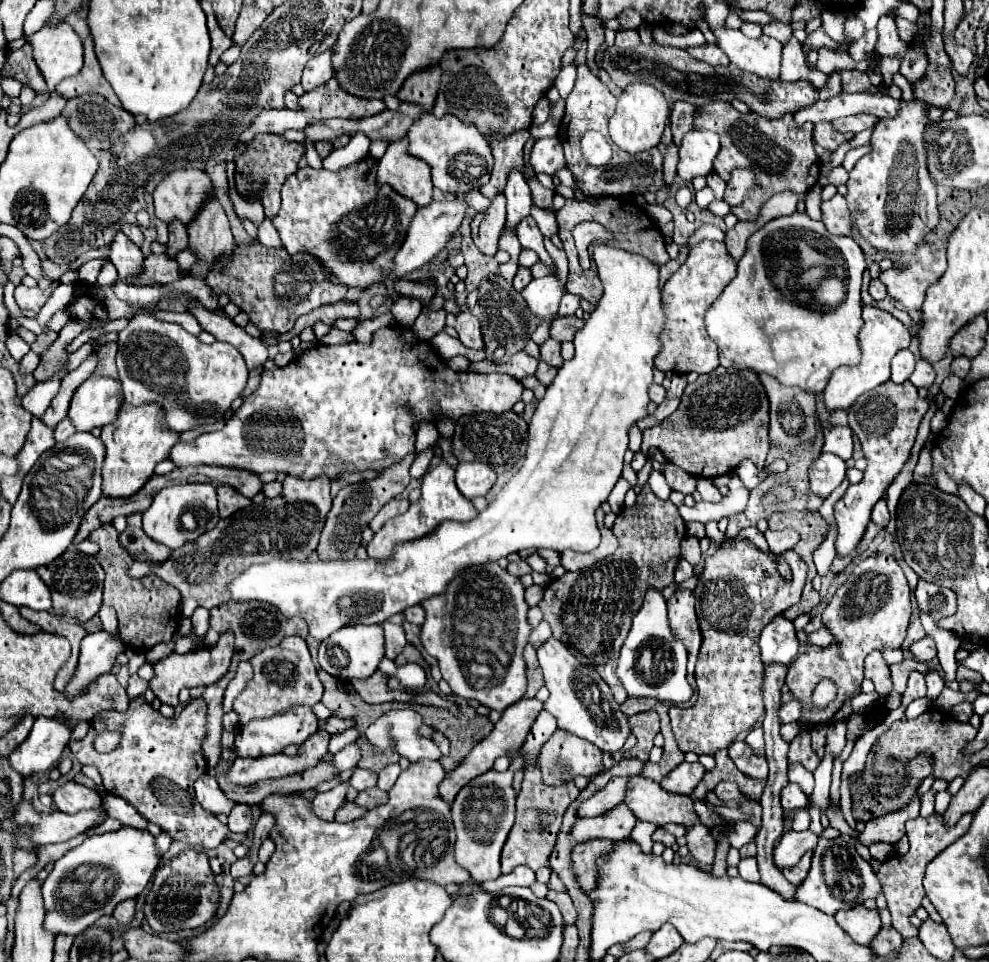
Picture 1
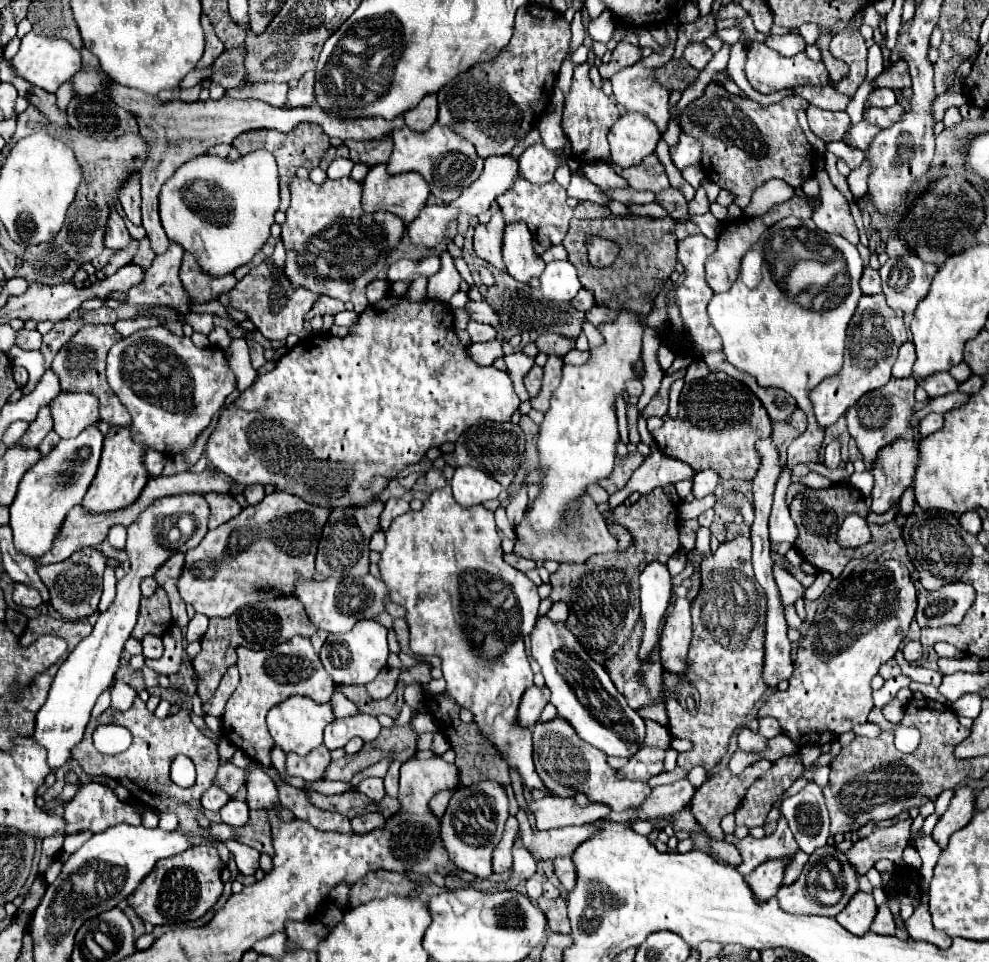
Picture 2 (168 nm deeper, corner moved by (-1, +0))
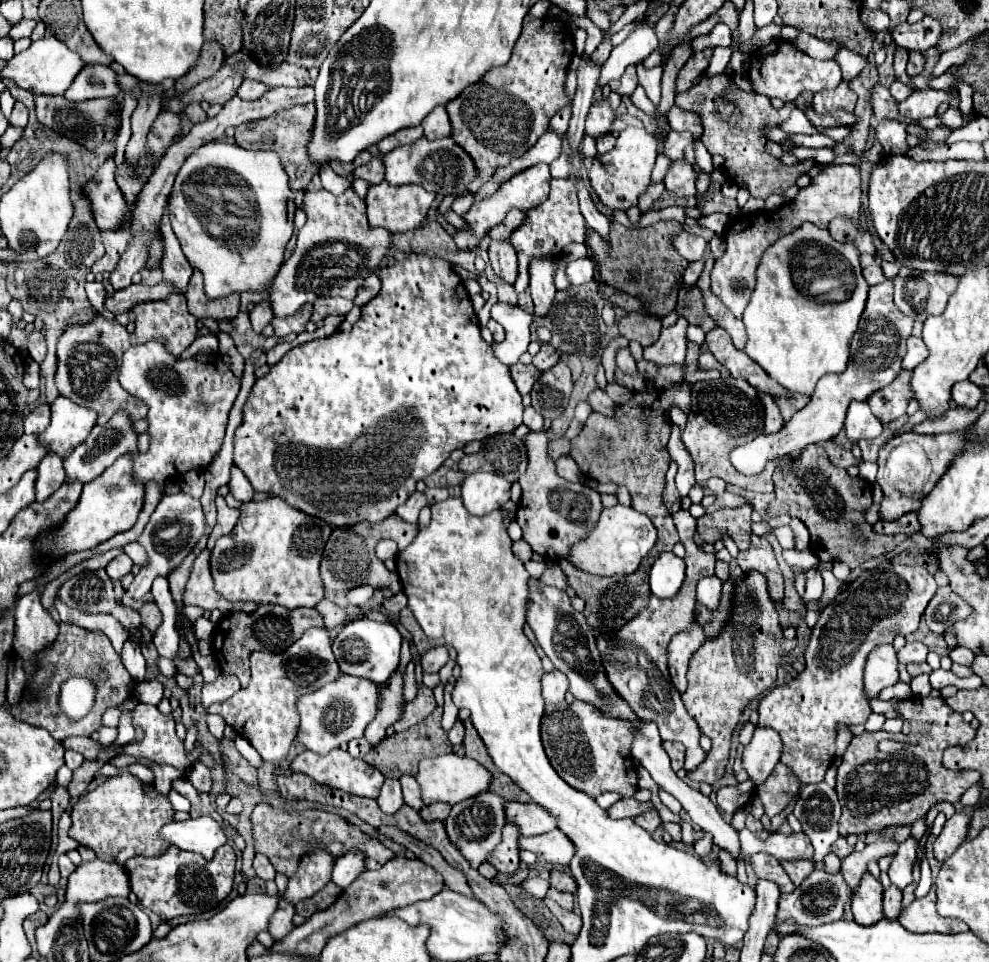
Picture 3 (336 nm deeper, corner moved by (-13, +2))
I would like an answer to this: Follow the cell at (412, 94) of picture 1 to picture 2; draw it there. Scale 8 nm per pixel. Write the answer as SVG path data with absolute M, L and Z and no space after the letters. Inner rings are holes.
M430 93L430 95L424 95L422 101L414 109L406 111L404 121L414 131L426 131L436 121L436 113L438 113L436 93Z

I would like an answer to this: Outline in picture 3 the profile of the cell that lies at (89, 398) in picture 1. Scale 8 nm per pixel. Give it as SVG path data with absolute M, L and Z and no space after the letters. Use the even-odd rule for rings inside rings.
M58 397L52 405L52 421L44 433L38 435L38 443L66 459L80 443L86 441L92 427L96 425L96 413L78 407L66 397Z

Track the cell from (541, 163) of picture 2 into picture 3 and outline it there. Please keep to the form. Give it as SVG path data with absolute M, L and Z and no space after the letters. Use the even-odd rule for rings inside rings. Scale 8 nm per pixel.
M532 165L528 167L526 171L514 175L514 179L508 179L506 183L502 183L502 187L498 187L498 191L486 199L480 199L476 201L468 213L462 215L466 227L464 229L456 229L454 233L454 243L458 245L458 249L466 251L466 249L476 249L476 245L490 233L492 227L496 225L502 225L506 213L510 209L520 209L520 211L528 211L528 209L534 209L538 207L540 203L544 203L548 199L548 191L550 191L550 169L548 165Z

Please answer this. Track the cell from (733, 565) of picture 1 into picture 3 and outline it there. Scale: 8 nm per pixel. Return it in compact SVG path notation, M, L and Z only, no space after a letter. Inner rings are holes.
M750 571L742 581L736 581L736 609L732 621L716 639L706 641L690 661L688 689L684 691L682 701L700 731L712 739L712 749L706 761L696 771L688 773L692 781L714 785L724 775L732 731L742 709L754 697L774 687L782 655L790 651L786 639L782 637L774 603L768 597L766 579L758 571Z

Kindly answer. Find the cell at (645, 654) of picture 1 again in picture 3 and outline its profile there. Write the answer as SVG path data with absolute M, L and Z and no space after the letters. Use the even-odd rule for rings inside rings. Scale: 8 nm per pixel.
M660 553L650 569L650 589L658 597L674 597L684 581L684 561L674 553Z

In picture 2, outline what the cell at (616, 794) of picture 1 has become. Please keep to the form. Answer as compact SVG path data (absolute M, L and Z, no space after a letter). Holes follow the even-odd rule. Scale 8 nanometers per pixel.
M548 795L540 801L532 801L528 807L534 817L536 817L536 827L540 831L546 829L556 829L556 827L568 827L568 825L586 825L594 823L598 819L606 819L608 813L612 811L604 803L588 803L588 805L578 805L574 797L558 797L558 795Z

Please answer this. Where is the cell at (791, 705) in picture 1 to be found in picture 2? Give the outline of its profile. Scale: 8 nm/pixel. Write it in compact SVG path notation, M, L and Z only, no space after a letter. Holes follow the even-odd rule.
M762 717L758 733L764 735L764 737L768 737L768 739L772 739L772 737L780 735L780 725L778 725L778 721L774 717Z

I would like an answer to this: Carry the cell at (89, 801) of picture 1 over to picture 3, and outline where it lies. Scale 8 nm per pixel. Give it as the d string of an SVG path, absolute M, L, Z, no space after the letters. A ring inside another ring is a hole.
M122 773L108 777L94 791L84 793L78 803L72 807L72 827L70 837L80 845L92 847L96 857L102 861L118 861L124 865L130 857L136 855L160 855L170 843L160 837L160 829L174 821L174 809L166 795L160 795L152 785L148 787L134 777L132 773Z

